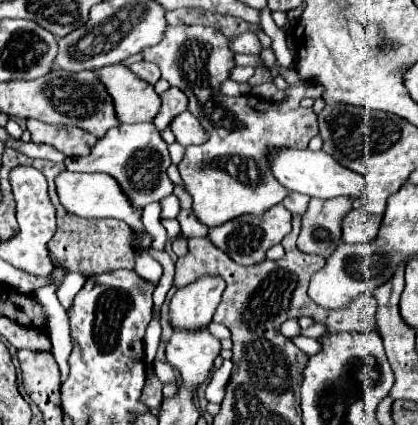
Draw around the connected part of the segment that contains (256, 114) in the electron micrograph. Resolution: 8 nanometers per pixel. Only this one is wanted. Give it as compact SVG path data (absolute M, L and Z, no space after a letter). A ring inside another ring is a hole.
M168 26L164 38L160 44L146 48L144 60L158 64L162 70L162 78L170 82L170 86L180 88L188 96L188 110L200 120L204 126L208 140L200 146L188 146L184 152L182 162L178 164L182 182L186 190L192 196L192 212L194 216L206 224L206 226L220 226L236 216L242 214L262 214L270 206L282 202L288 194L280 182L272 176L266 164L266 150L278 148L278 146L294 146L294 148L306 148L310 138L318 136L318 120L312 112L312 108L302 108L300 100L306 96L320 96L322 88L318 84L304 84L304 86L290 86L286 90L286 98L280 102L268 102L264 98L256 96L224 96L220 92L220 84L230 78L230 72L234 68L234 54L228 50L228 38L220 34L214 28L208 26ZM250 162L256 166L256 178L250 178Z

